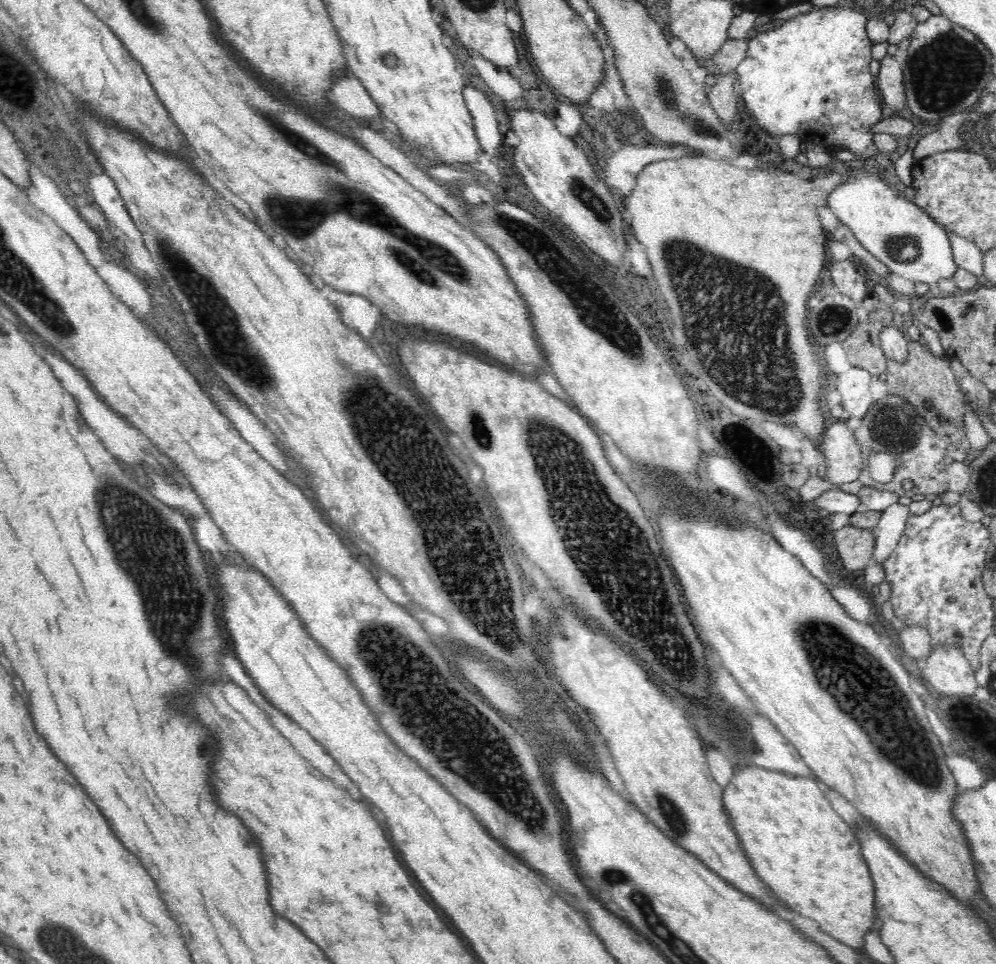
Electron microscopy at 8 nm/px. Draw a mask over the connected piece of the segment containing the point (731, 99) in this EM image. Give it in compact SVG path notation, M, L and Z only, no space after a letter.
M737 71L718 77L717 83L707 90L710 104L726 125L736 116L736 94L733 93L732 84L739 78Z

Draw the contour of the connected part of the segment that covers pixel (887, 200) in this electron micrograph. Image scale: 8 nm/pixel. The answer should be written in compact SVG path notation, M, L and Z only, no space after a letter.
M854 169L831 190L827 206L855 234L862 246L890 271L914 282L936 286L959 267L953 259L947 230L918 205L900 196L872 170Z

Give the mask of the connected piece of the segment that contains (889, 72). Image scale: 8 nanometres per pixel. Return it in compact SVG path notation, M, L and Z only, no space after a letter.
M886 55L880 61L876 75L877 91L882 102L892 108L895 115L906 108L906 89L904 89L903 64L896 58Z

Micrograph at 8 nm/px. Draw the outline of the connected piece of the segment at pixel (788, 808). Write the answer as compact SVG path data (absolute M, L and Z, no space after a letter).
M738 766L734 768L734 778L730 780L730 784L724 788L723 806L726 815L730 816L741 847L749 858L751 865L755 868L758 875L782 900L786 900L786 904L800 912L802 916L811 918L819 924L820 930L838 938L840 942L852 946L852 948L862 948L862 938L868 930L872 930L874 926L874 883L870 875L870 870L866 866L860 843L857 841L855 834L850 826L840 818L834 811L830 801L826 798L826 794L822 789L822 785L816 778L794 777L782 771L774 772L774 770L766 770L766 768L758 768L758 766Z

